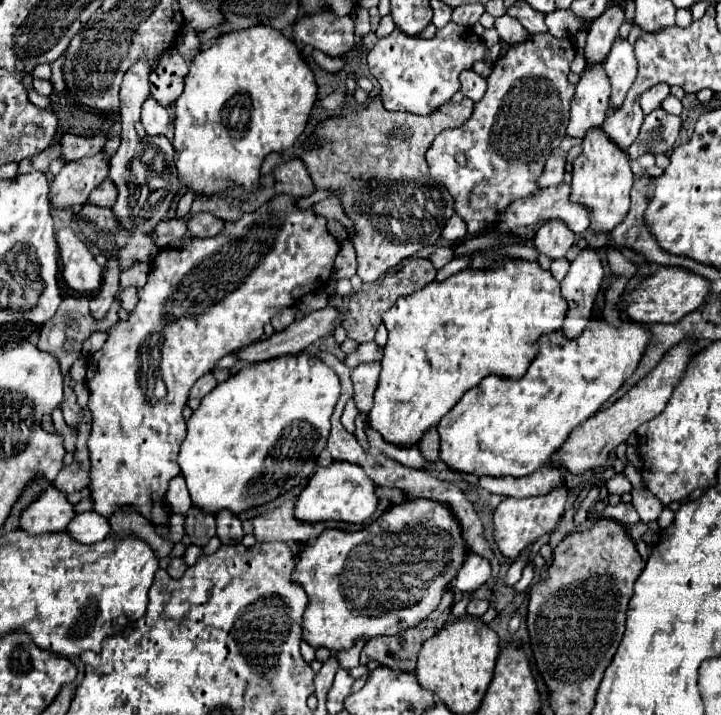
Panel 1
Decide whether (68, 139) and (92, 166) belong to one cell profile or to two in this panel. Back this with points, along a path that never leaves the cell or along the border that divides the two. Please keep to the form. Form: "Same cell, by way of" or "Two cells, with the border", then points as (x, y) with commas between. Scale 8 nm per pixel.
Two cells, with the border (65, 164), (75, 162), (87, 157), (93, 157), (93, 155), (96, 155), (97, 153), (100, 153), (103, 150)

